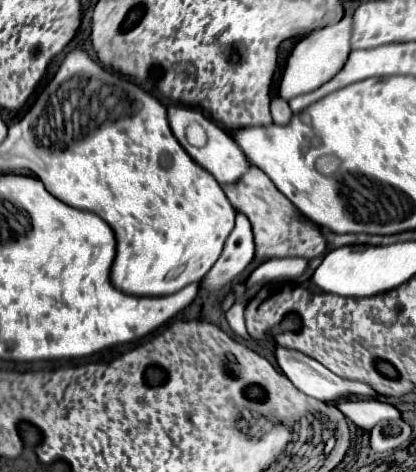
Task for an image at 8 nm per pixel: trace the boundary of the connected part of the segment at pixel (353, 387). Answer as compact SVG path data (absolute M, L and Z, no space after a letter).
M275 346L275 360L277 360L277 366L281 368L281 372L293 382L295 388L299 388L301 392L305 392L307 396L311 398L317 398L321 402L335 402L339 400L341 396L357 396L357 398L377 398L377 392L365 384L365 382L359 382L359 380L345 380L345 378L339 378L335 376L333 372L329 372L323 364L319 364L317 360L297 352L297 350L291 350L291 348L283 348L283 346Z

